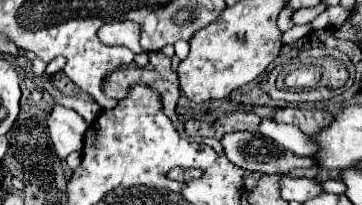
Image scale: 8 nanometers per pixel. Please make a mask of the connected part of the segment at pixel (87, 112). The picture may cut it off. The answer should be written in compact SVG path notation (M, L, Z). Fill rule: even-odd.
M18 48L18 50L19 56L26 61L25 70L32 75L36 88L44 88L44 90L52 96L52 100L54 100L56 104L62 104L62 106L66 106L66 108L76 110L76 112L84 118L86 124L92 124L92 122L98 118L98 114L100 114L102 108L100 108L94 100L84 100L84 98L70 98L70 96L64 96L51 80L42 80L40 77L36 76L32 72L32 61L27 58L26 51L22 48Z

